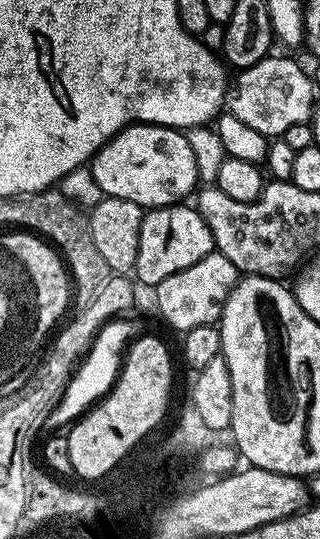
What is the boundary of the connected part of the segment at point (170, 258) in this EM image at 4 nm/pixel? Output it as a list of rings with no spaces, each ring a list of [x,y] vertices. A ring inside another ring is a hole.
[[[181,202],[145,211],[142,234],[138,234],[138,258],[134,269],[137,281],[140,279],[149,286],[160,284],[162,278],[170,278],[170,274],[178,274],[178,270],[186,270],[186,266],[202,262],[202,258],[215,249],[210,226],[206,226],[202,214],[195,207],[188,206]]]

